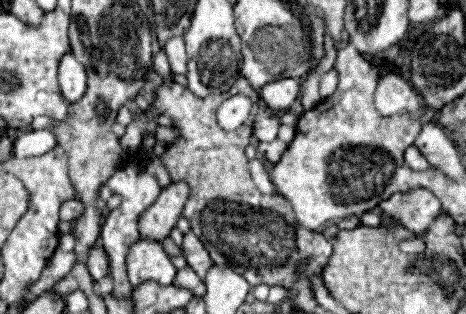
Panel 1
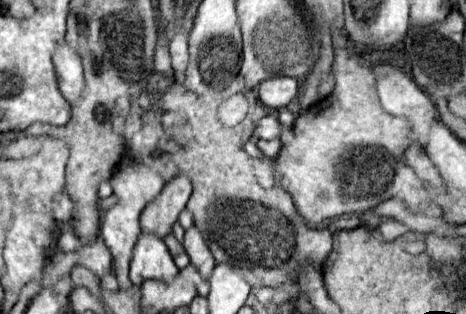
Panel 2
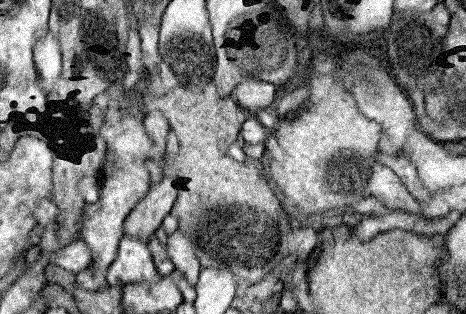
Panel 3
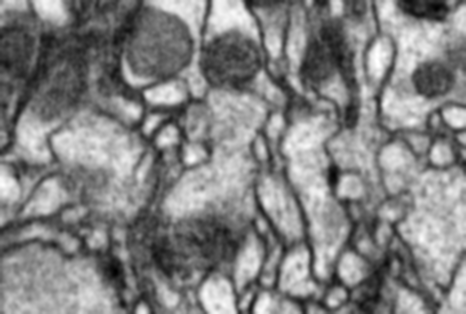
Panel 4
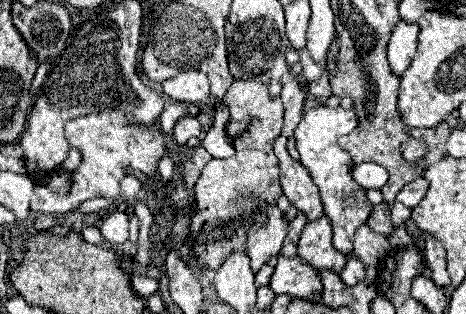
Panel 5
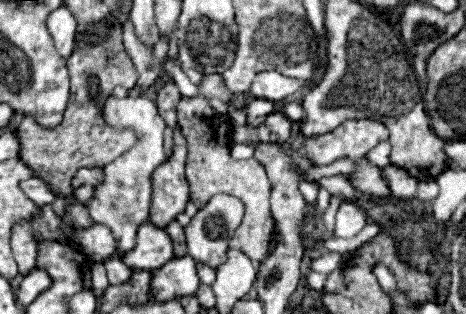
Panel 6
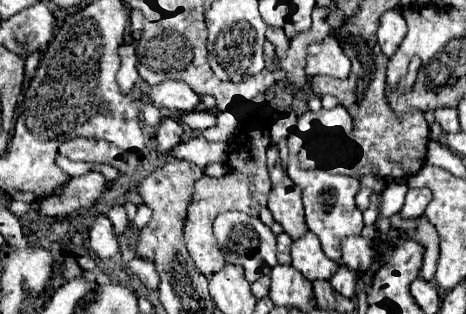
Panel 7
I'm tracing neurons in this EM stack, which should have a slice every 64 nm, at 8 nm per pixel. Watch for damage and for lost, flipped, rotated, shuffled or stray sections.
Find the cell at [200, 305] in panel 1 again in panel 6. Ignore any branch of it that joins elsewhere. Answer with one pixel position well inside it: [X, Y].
[205, 297]

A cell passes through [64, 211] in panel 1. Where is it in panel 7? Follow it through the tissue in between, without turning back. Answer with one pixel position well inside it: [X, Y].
[417, 198]

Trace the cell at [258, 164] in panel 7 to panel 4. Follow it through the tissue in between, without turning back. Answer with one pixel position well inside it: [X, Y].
[198, 218]

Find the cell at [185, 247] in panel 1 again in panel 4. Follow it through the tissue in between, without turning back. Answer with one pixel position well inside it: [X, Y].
[247, 259]

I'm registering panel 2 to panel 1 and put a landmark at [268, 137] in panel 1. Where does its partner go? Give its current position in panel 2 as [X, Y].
[265, 135]

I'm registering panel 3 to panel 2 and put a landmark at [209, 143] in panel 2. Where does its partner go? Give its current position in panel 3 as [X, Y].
[193, 149]

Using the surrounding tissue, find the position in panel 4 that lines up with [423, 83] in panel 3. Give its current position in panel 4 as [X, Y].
[3, 97]

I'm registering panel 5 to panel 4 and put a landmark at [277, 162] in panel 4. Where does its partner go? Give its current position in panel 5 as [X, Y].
[295, 159]

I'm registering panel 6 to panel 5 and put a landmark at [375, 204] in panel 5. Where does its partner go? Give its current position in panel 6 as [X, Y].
[85, 206]

